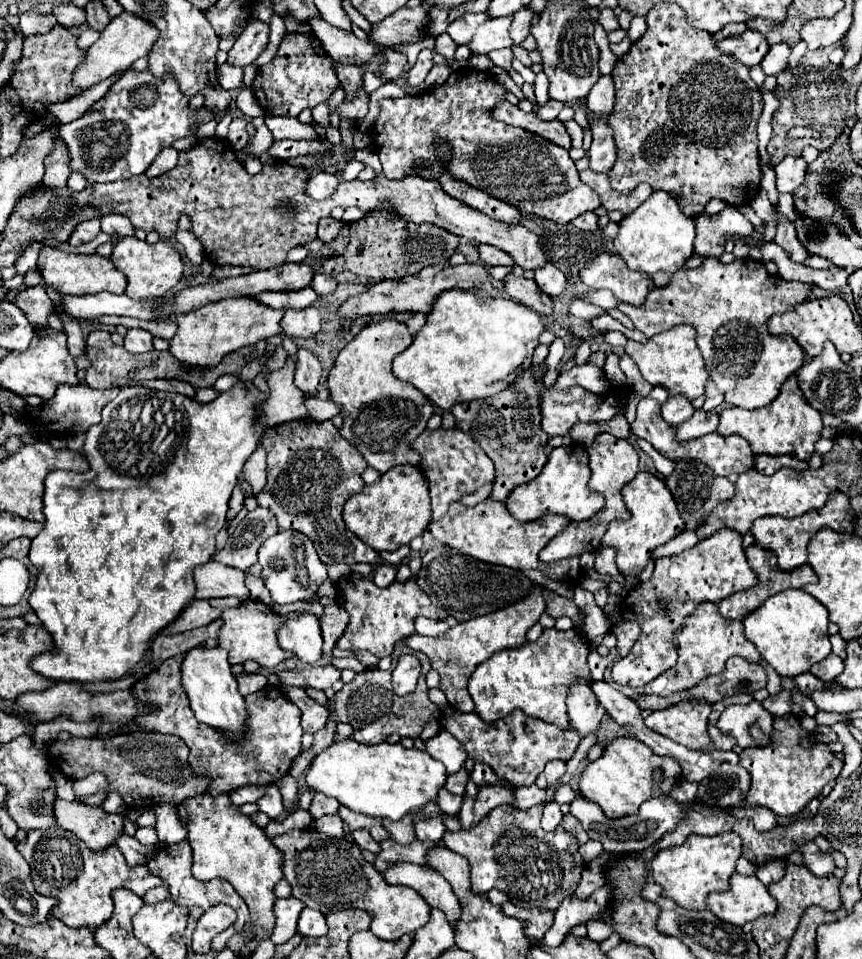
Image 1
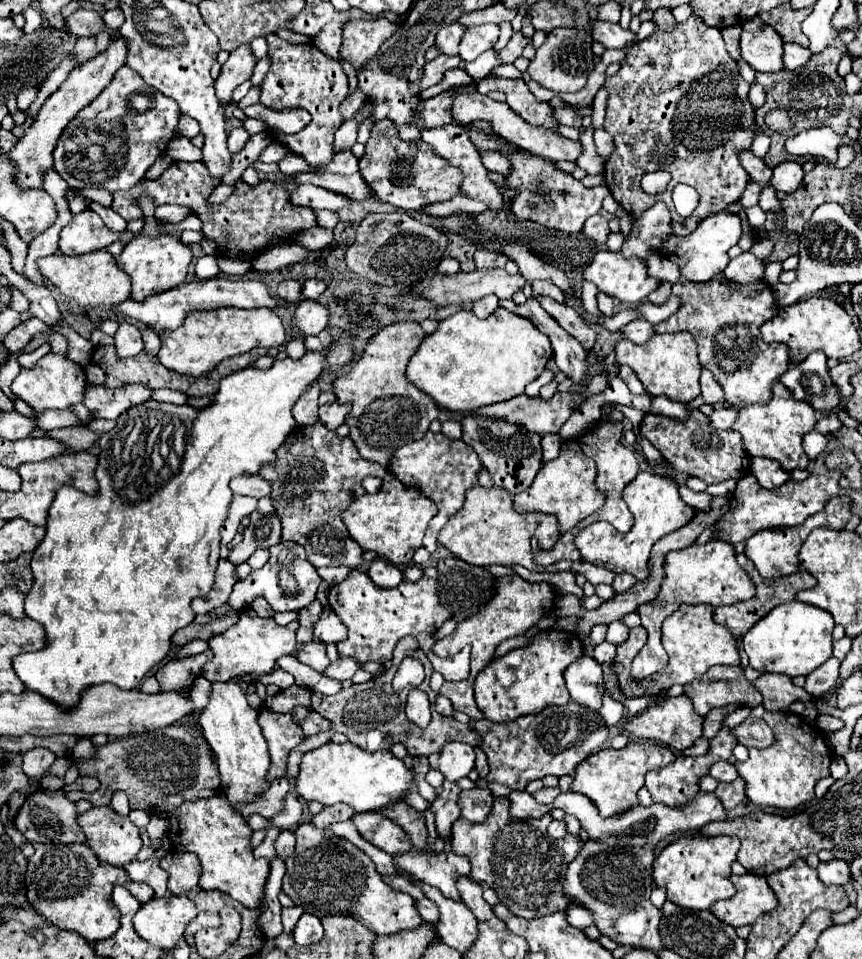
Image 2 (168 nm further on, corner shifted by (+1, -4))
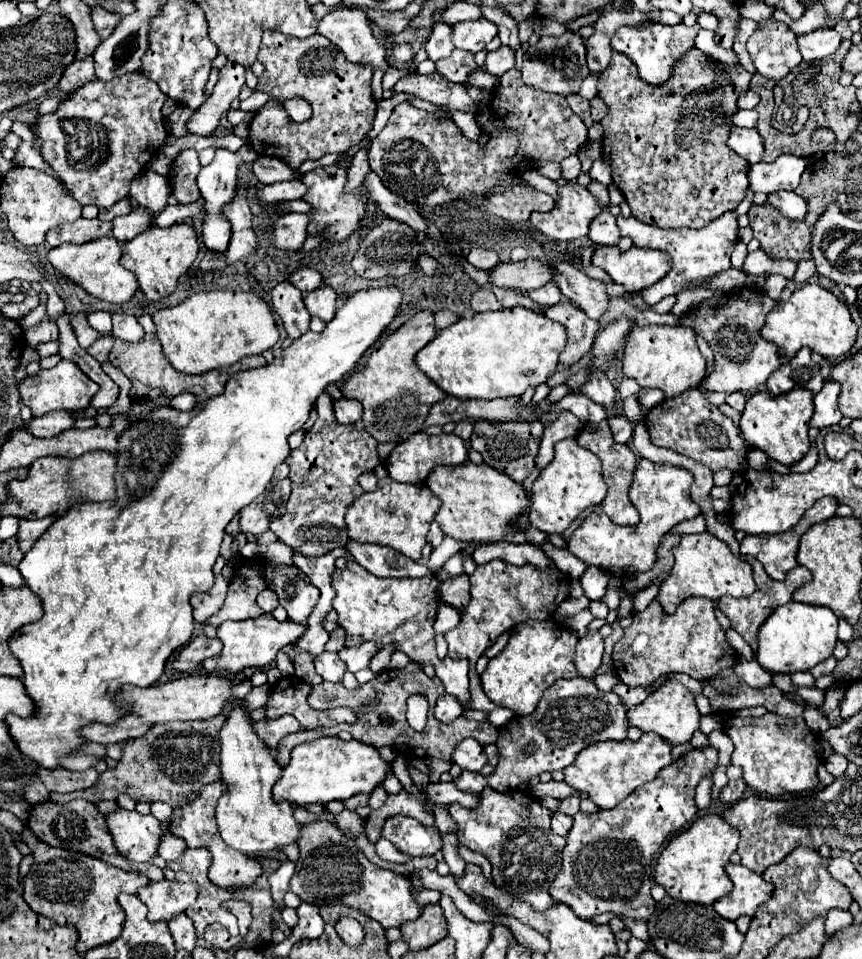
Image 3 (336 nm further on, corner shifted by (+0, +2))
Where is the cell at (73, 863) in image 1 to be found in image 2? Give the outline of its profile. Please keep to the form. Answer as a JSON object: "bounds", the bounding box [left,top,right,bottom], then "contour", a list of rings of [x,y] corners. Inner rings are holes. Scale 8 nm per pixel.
{"bounds":[27,844,153,942],"contour":[[[33,844],[35,854],[27,864],[27,900],[61,930],[79,932],[87,942],[109,938],[120,926],[120,913],[111,902],[111,892],[117,884],[125,886],[143,904],[153,898],[153,888],[145,882],[133,882],[119,866],[97,862],[93,850],[85,844]]]}

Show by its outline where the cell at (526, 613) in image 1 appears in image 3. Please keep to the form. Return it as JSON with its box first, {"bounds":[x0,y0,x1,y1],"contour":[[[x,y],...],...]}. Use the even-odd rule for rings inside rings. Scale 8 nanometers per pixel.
{"bounds":[444,560,570,728],"contour":[[[492,560],[492,562],[476,568],[476,572],[470,576],[470,584],[472,584],[470,586],[472,600],[460,612],[460,624],[454,630],[446,632],[444,638],[448,642],[448,656],[452,660],[466,658],[470,664],[468,674],[470,674],[470,694],[472,694],[470,702],[472,702],[472,706],[476,710],[488,712],[488,722],[502,728],[504,724],[510,722],[514,712],[510,712],[508,708],[502,708],[502,706],[496,706],[494,702],[488,700],[488,696],[484,696],[484,690],[480,686],[480,678],[474,670],[476,660],[482,656],[482,652],[486,648],[490,648],[498,640],[500,634],[514,628],[516,624],[526,622],[526,620],[552,618],[558,604],[568,598],[570,578],[566,574],[562,574],[556,566],[550,566],[548,570],[538,570],[532,564],[512,566],[504,560]]]}

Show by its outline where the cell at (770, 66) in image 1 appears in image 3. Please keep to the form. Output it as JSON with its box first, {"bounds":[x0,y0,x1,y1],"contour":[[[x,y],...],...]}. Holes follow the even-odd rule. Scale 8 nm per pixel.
{"bounds":[798,30,842,62],"contour":[[[814,30],[810,34],[798,36],[798,46],[804,62],[816,62],[834,54],[842,38],[836,30]]]}

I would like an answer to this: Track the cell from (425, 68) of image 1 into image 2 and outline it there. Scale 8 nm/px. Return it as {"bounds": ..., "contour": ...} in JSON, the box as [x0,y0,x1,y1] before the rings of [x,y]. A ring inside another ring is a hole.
{"bounds":[421,54,461,90],"contour":[[[439,54],[435,60],[425,62],[423,78],[421,78],[421,90],[437,84],[443,78],[443,72],[449,68],[457,68],[459,62],[461,62],[459,56],[445,56],[445,54]]]}

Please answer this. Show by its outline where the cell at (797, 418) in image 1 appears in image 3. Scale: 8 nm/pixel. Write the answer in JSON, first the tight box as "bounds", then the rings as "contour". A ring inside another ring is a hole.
{"bounds":[740,388,814,466],"contour":[[[794,388],[782,396],[770,396],[766,390],[760,390],[748,398],[740,420],[740,430],[754,448],[766,452],[770,458],[786,466],[792,466],[794,462],[802,460],[810,448],[808,422],[812,418],[812,412],[814,394],[806,388]]]}

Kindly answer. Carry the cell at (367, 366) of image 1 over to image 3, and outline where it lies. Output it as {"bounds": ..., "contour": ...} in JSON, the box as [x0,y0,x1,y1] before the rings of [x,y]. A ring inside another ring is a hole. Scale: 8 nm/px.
{"bounds":[342,310,446,442],"contour":[[[428,310],[418,312],[406,324],[402,324],[396,332],[392,332],[384,344],[372,350],[370,358],[362,368],[352,372],[348,380],[342,384],[342,394],[346,398],[356,398],[364,406],[364,424],[366,430],[378,442],[390,440],[406,440],[424,424],[428,410],[432,404],[442,400],[446,394],[416,366],[414,356],[428,342],[436,338],[434,314]]]}

